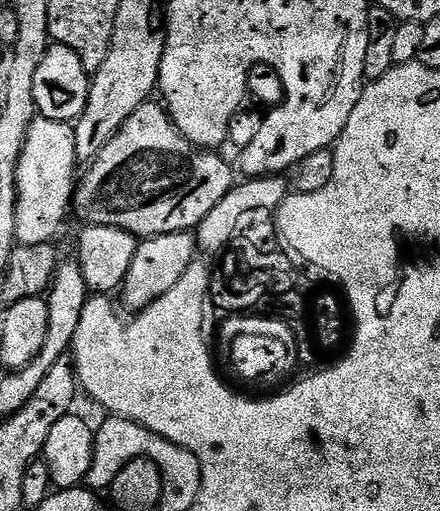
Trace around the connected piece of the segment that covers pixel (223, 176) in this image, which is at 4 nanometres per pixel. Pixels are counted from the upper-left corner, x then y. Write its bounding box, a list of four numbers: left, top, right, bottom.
[73,103,237,239]

